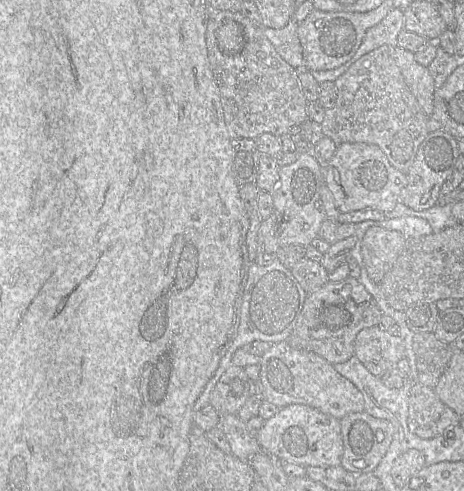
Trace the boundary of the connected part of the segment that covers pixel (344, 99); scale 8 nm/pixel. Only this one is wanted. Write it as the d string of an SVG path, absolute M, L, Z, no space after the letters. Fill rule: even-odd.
M382 45L361 56L334 83L337 89L335 105L325 110L321 122L324 136L331 138L337 145L342 143L368 143L381 148L389 163L397 170L407 174L421 143L428 135L429 117L424 113L416 97L409 89L395 60L396 47Z

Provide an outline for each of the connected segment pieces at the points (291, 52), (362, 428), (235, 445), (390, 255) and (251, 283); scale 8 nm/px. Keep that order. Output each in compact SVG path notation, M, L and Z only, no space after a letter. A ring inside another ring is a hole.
M292 17L279 29L262 27L264 36L272 43L277 53L298 71L306 70L303 49L297 35L299 23Z
M367 412L339 420L344 451L341 466L354 473L372 473L385 456L394 435L393 425Z
M238 415L220 416L219 427L225 433L231 448L231 454L243 461L262 450L255 437L250 436L244 423Z
M378 226L370 227L362 240L362 256L368 276L379 284L403 252L408 238L396 230Z
M277 258L267 266L251 263L242 297L239 326L229 351L234 354L238 348L254 341L285 341L294 328L307 295L291 271Z

